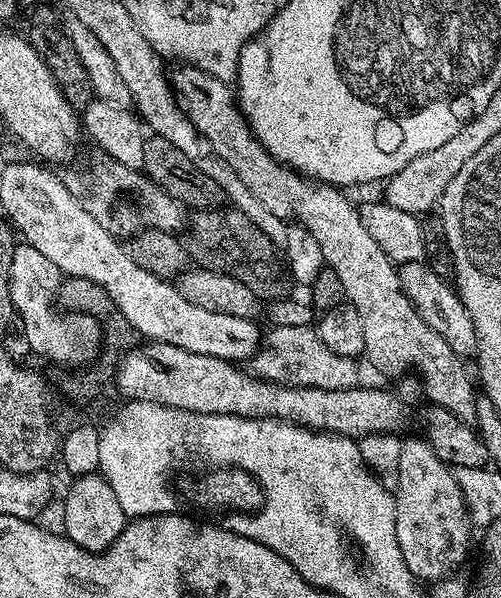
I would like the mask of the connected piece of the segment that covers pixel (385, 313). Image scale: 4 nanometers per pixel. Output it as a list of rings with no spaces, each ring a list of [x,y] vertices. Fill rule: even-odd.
[[[181,63],[176,67],[178,69],[171,73],[173,92],[189,122],[209,142],[213,156],[243,179],[247,191],[251,191],[251,195],[255,195],[255,199],[259,199],[271,215],[292,219],[313,236],[315,243],[319,243],[326,266],[335,271],[335,275],[339,275],[339,283],[343,283],[345,301],[357,310],[361,320],[364,356],[389,377],[399,376],[404,369],[418,369],[421,385],[432,404],[450,409],[466,419],[476,418],[475,402],[479,393],[474,378],[472,381],[465,370],[466,362],[447,347],[447,339],[443,339],[439,331],[423,323],[416,307],[403,291],[398,266],[371,239],[367,227],[360,221],[358,206],[352,205],[341,194],[344,192],[340,188],[324,183],[314,184],[288,165],[276,161],[249,128],[230,82],[220,81],[215,75],[193,65]]]

